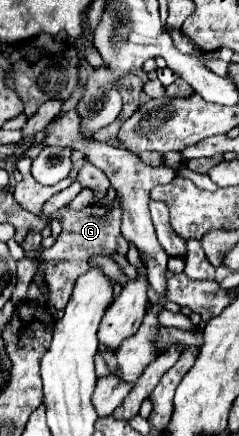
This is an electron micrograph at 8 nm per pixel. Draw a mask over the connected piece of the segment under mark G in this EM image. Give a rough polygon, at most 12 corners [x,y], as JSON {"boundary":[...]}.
{"boundary":[[57,210],[45,250],[49,304],[61,310],[93,254],[127,254],[121,210]]}

